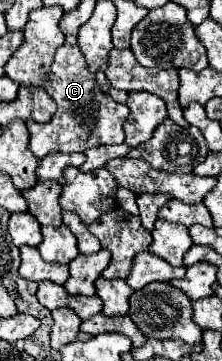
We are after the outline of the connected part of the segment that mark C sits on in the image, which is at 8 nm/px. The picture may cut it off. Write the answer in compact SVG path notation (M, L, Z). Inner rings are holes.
M64 43L62 47L58 47L42 89L54 99L58 109L48 123L40 125L36 121L28 121L30 151L38 159L46 157L50 151L84 153L88 147L124 143L122 125L128 119L128 107L116 103L108 93L100 91L96 77L88 71L84 55L76 45Z

